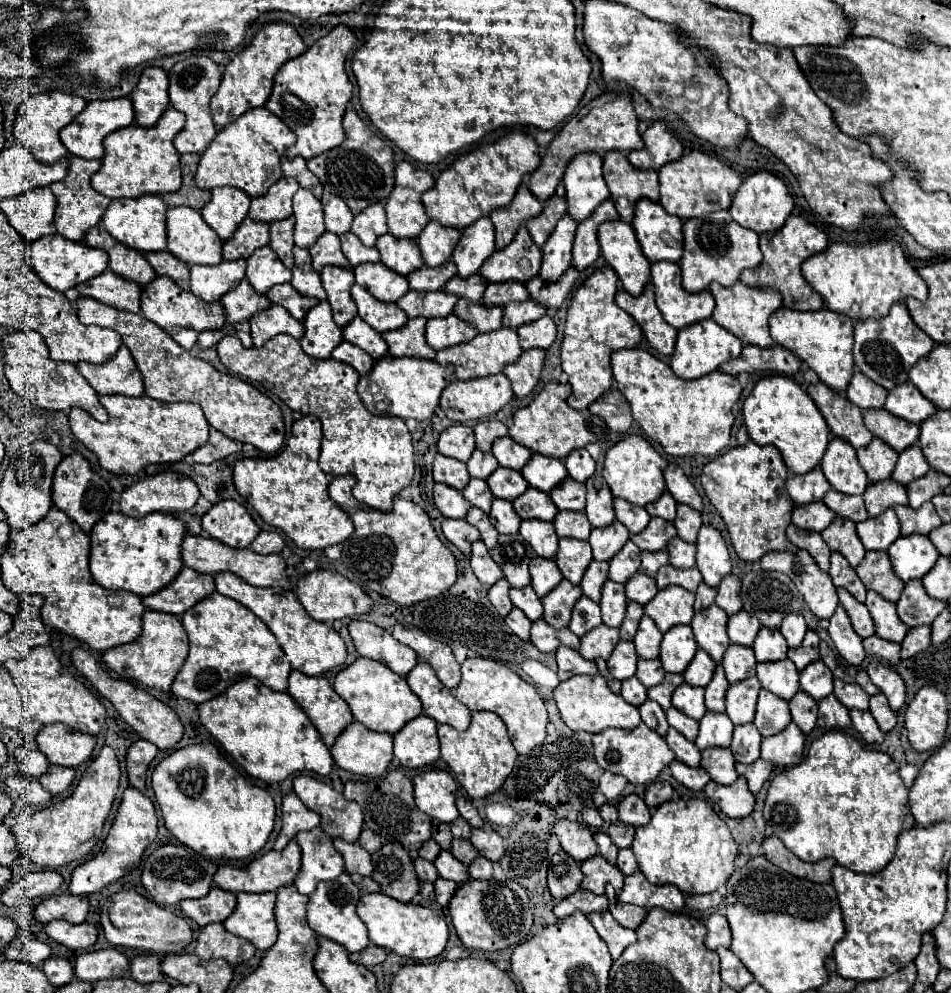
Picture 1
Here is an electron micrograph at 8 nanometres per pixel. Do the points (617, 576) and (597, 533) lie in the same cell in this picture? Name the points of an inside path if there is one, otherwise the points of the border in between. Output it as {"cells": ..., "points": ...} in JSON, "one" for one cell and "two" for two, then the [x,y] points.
{"cells":"two","points":[[609,561],[612,560],[612,558],[624,547],[624,544],[626,544],[626,542],[630,539]]}

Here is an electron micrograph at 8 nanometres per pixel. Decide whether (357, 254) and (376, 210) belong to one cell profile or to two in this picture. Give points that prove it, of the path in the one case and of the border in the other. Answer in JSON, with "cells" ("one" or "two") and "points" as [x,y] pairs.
{"cells":"two","points":[[351,231],[354,234],[356,234],[356,236],[358,236],[358,238],[366,246],[375,247]]}

